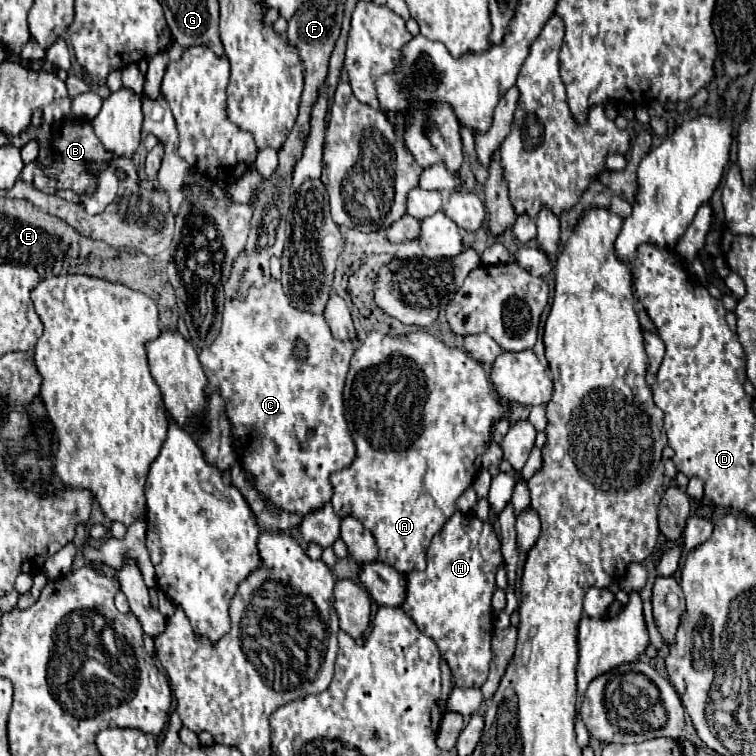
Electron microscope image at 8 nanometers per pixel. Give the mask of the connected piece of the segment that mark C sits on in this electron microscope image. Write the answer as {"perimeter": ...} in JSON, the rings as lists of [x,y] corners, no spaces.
{"perimeter":[[[270,280],[262,288],[250,288],[246,300],[228,300],[220,336],[200,350],[200,364],[208,378],[206,394],[218,388],[224,398],[242,466],[254,476],[258,492],[286,512],[306,516],[330,502],[330,474],[350,466],[356,458],[342,402],[352,354],[354,344],[336,340],[324,316],[292,308],[278,280]]]}

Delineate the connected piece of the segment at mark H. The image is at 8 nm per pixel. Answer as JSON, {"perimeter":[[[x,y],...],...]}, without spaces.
{"perimeter":[[[454,512],[446,526],[432,538],[426,550],[426,570],[406,576],[406,600],[402,610],[410,614],[418,630],[434,638],[446,660],[454,686],[480,688],[490,670],[492,638],[492,594],[496,590],[496,570],[504,564],[500,538],[494,522],[480,520],[476,514]]]}

